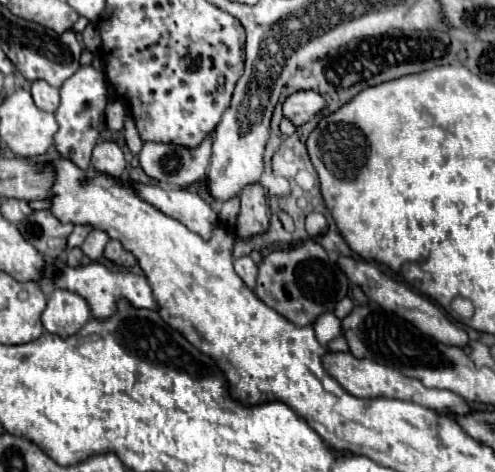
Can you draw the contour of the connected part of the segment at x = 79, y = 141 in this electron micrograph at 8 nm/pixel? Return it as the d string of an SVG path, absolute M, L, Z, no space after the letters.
M94 66L80 68L70 80L64 82L64 86L60 88L60 96L62 96L62 102L56 110L56 120L58 120L60 128L54 136L56 138L54 146L62 158L72 160L78 168L86 170L86 168L90 168L90 156L92 156L92 150L100 138L104 108L108 104L108 90L106 90L106 82L104 82L104 72L96 70Z

